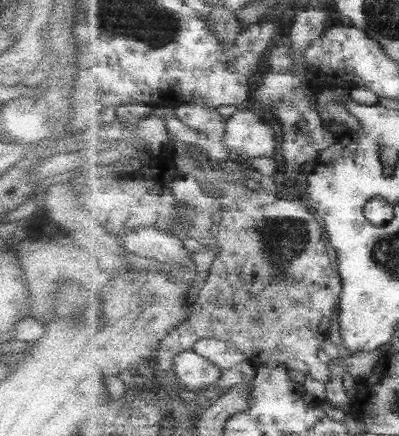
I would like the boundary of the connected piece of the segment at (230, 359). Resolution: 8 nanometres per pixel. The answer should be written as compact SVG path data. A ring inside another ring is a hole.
M217 339L200 340L193 349L199 356L208 358L218 368L227 372L248 358L235 345Z

